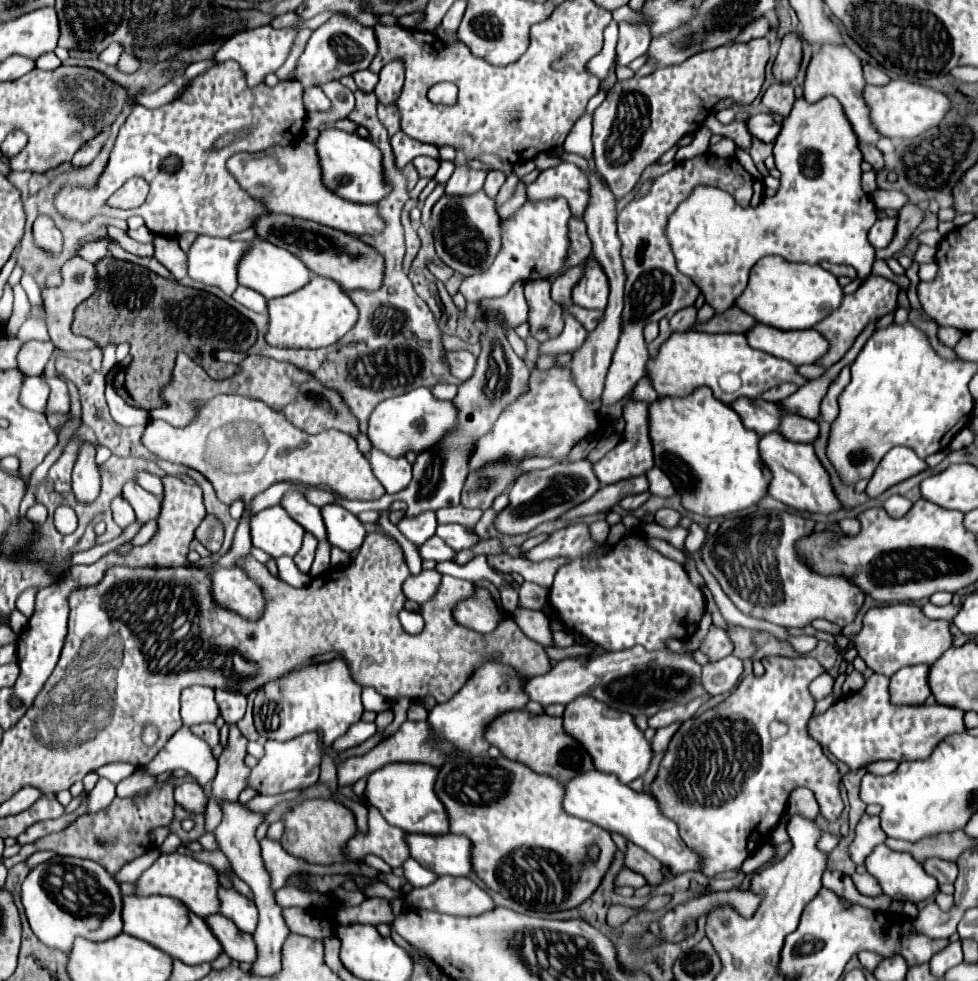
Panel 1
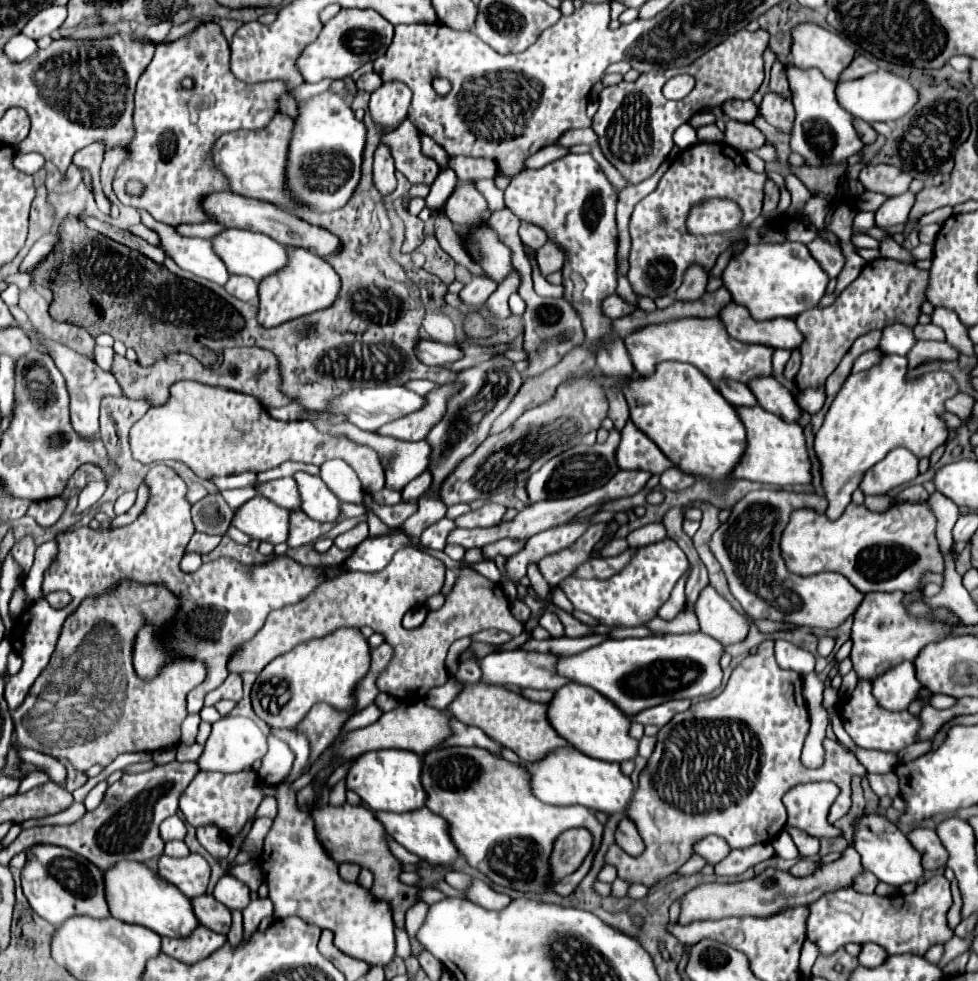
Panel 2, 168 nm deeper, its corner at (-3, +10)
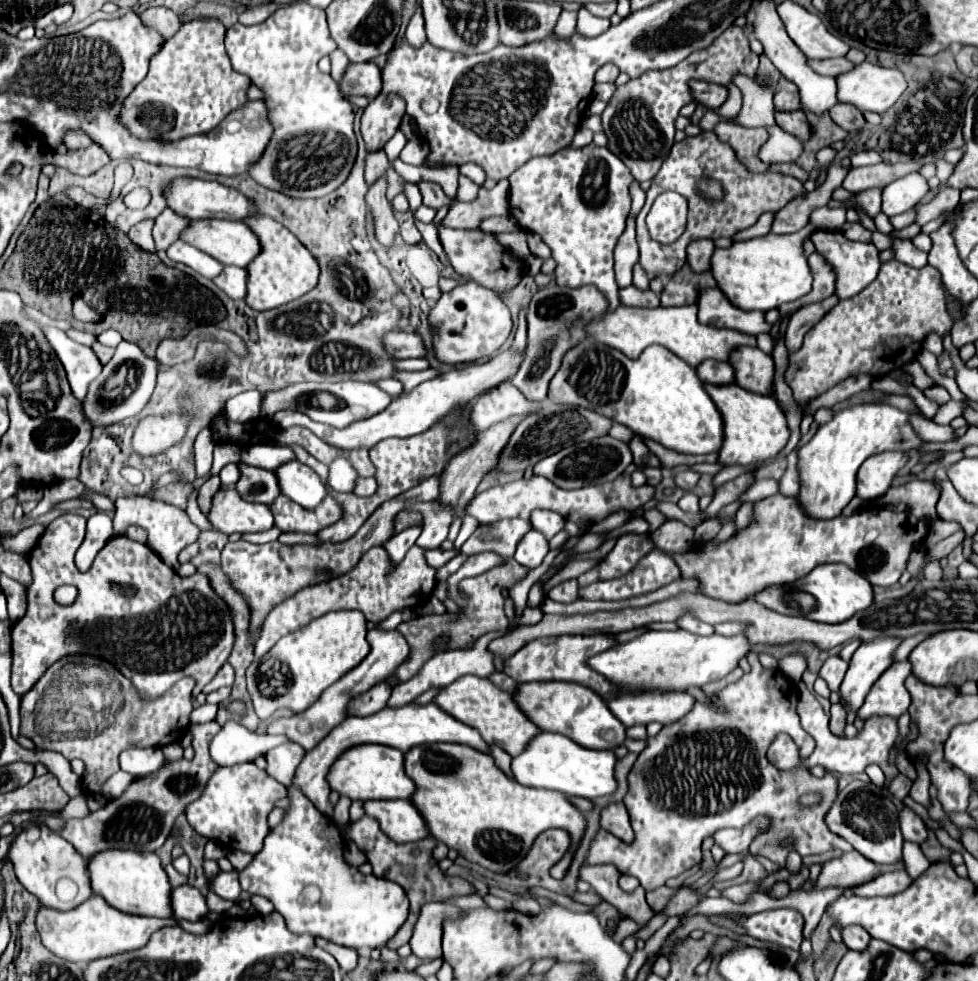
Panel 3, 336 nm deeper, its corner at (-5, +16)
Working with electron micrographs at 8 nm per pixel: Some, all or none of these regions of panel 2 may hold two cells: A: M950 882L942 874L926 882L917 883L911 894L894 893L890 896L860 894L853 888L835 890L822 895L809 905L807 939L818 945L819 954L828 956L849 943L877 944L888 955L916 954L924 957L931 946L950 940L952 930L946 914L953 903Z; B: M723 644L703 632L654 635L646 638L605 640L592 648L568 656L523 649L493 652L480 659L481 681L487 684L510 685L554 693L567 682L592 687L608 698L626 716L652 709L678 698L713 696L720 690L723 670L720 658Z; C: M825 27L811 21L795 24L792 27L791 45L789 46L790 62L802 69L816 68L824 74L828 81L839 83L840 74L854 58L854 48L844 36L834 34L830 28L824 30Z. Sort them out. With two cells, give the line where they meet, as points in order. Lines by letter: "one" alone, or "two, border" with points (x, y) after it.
A: one
B: two, border (559, 657), (555, 669), (560, 675), (569, 680)
C: one

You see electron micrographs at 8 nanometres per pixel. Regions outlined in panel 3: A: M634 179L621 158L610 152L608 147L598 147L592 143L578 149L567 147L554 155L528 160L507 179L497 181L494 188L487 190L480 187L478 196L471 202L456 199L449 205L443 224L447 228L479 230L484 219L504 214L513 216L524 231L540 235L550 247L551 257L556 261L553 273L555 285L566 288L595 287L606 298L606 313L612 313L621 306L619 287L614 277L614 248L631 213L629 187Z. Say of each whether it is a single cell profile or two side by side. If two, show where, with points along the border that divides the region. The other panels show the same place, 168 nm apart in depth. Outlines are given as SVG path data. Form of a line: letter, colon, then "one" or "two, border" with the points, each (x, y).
A: two, border (507, 178), (508, 196), (509, 213)

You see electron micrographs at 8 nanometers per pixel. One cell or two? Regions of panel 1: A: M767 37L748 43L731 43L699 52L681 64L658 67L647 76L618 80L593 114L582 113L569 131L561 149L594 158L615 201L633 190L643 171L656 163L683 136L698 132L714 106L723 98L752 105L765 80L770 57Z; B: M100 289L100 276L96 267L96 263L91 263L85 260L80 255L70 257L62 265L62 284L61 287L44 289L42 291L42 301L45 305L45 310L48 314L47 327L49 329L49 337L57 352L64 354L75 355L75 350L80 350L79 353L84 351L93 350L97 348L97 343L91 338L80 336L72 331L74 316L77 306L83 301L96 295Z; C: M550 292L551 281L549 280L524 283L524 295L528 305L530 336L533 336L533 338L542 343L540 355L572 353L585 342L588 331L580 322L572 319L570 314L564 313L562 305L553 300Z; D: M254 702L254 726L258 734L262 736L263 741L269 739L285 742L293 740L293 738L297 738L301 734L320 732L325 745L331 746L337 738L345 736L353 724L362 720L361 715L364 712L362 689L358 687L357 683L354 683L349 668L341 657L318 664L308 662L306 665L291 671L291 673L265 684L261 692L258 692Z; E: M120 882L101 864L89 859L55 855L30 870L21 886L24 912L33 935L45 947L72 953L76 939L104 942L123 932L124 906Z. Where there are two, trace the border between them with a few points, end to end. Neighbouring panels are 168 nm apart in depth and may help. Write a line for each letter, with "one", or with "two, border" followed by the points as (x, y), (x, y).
A: two, border (592, 114), (591, 135), (592, 156)
B: one
C: two, border (564, 313), (562, 315), (562, 330), (554, 337), (541, 342)
D: one
E: one

